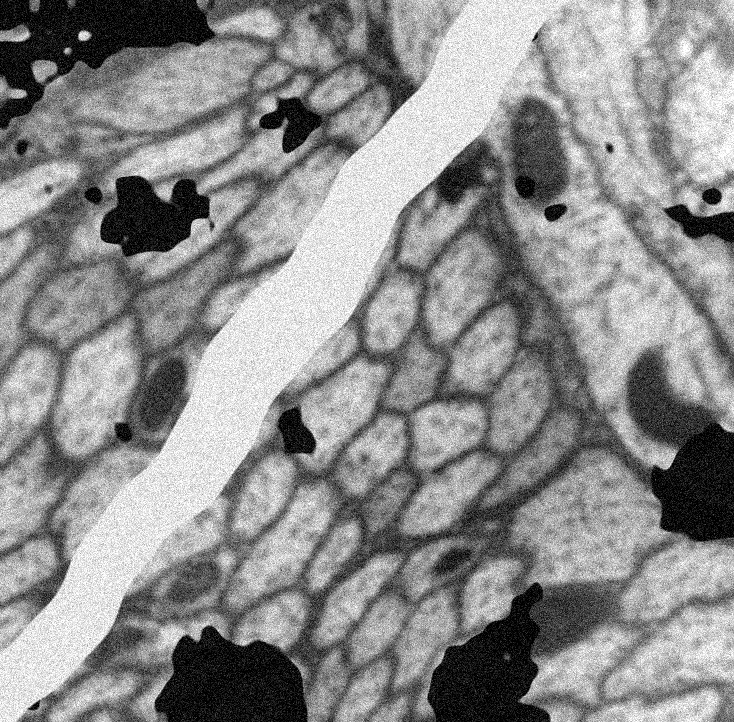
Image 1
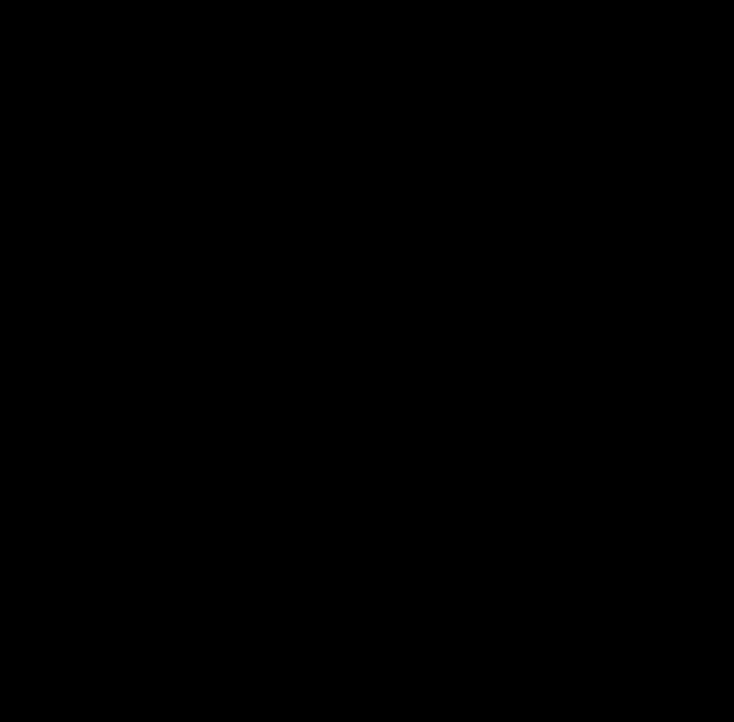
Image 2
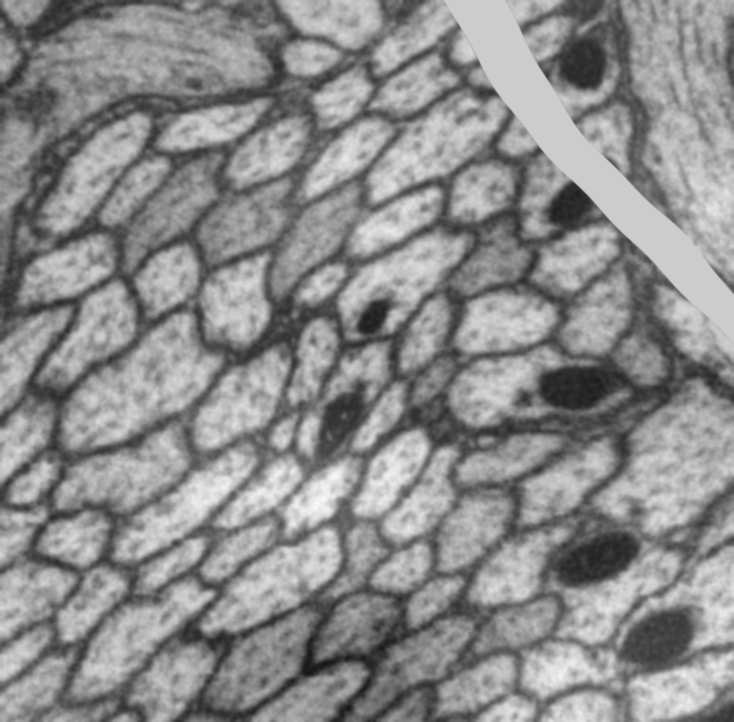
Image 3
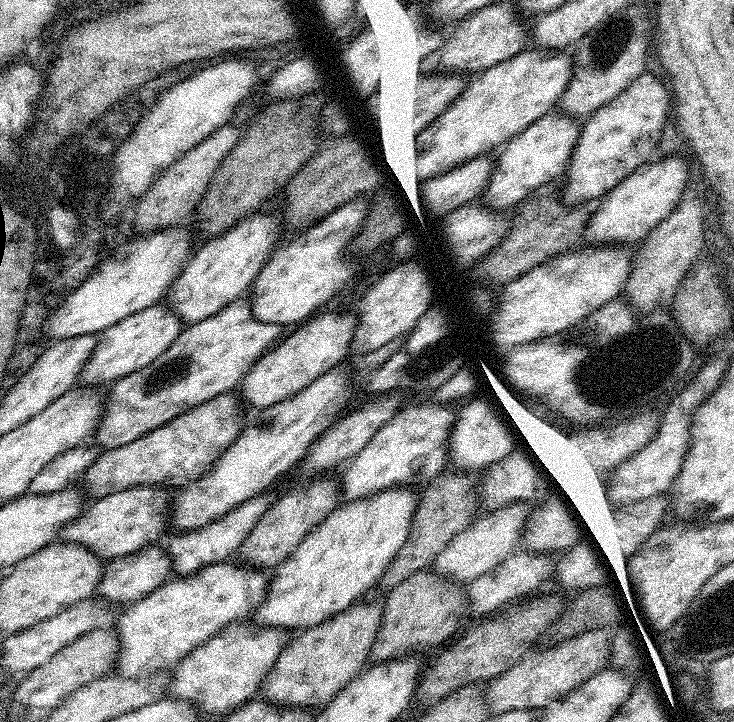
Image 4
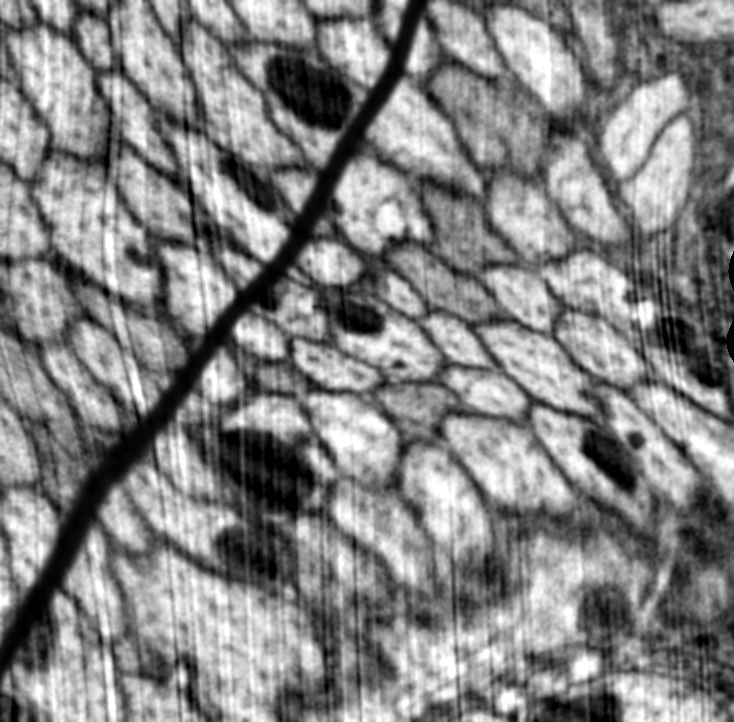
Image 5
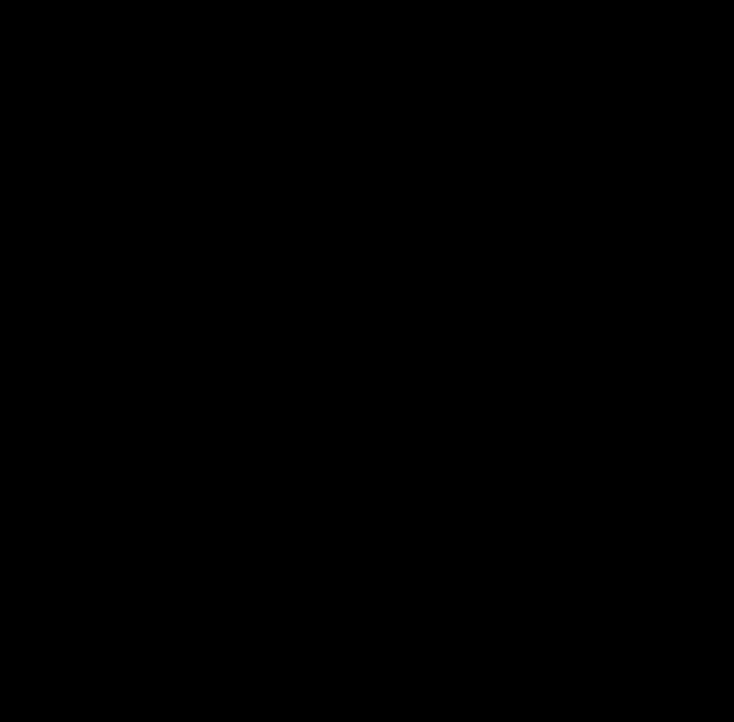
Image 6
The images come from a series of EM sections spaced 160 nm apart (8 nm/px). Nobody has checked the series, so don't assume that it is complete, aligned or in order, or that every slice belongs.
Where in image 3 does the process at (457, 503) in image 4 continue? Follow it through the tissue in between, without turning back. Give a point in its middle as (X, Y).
(363, 548)

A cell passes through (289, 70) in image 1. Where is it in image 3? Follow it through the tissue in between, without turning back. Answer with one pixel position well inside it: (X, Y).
(310, 59)

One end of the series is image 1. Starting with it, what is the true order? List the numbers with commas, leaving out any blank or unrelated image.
1, 3, 4, 5

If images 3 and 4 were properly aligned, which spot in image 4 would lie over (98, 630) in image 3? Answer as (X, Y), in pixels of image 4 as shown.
(99, 634)

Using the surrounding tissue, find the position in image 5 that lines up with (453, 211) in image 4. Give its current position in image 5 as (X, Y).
(418, 332)

